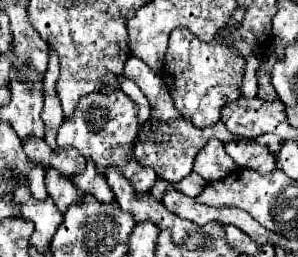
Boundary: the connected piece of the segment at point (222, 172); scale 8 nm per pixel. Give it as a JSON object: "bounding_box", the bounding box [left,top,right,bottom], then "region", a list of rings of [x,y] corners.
{"bounding_box":[193,139,235,183],"region":[[[209,139],[207,145],[195,157],[195,165],[193,165],[193,171],[199,173],[207,183],[227,177],[233,169],[235,169],[235,163],[225,153],[223,143],[219,139]]]}

